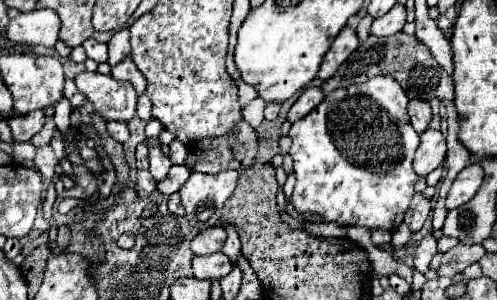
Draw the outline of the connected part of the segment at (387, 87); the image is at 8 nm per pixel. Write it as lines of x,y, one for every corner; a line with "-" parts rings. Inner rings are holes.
374,76
362,84
334,90
326,94
322,104
290,128
290,156
294,160
296,186
292,194
292,206
298,214
318,212
326,222
338,222
342,226
366,226
388,228
402,224
404,212
414,196
414,184
418,180
412,170
414,152
420,144
420,136
414,132
408,120
408,96
390,76

